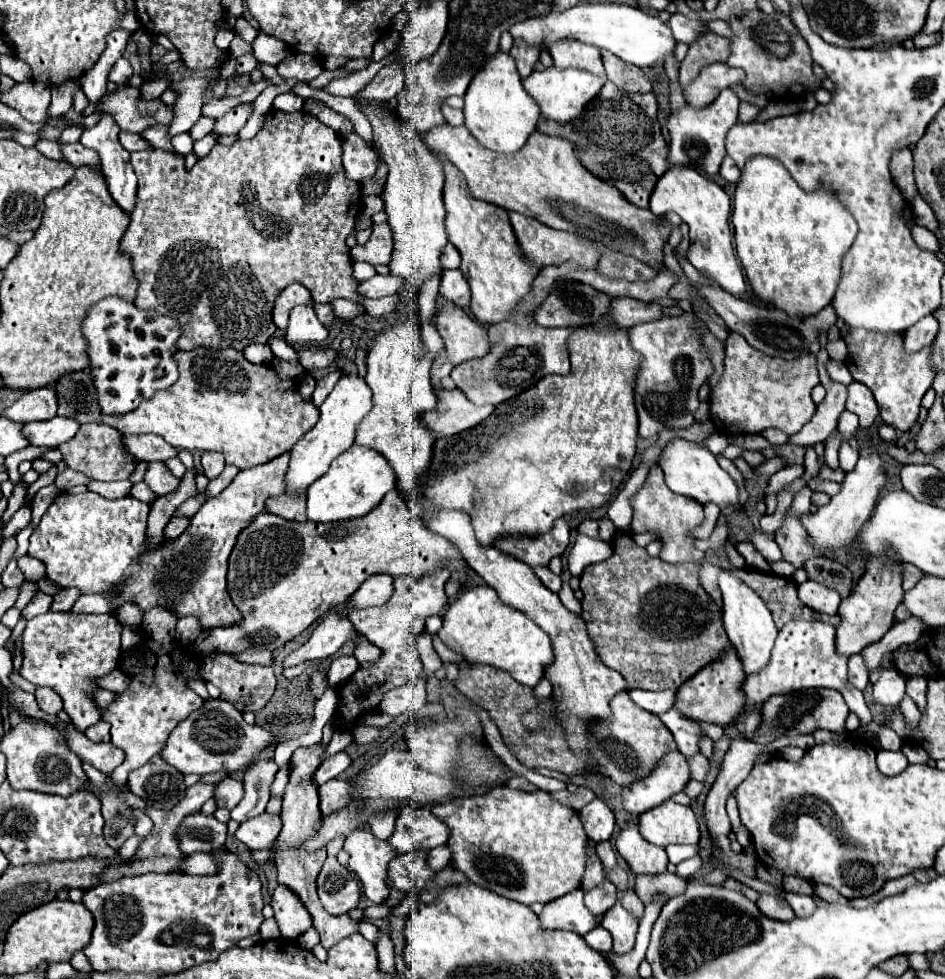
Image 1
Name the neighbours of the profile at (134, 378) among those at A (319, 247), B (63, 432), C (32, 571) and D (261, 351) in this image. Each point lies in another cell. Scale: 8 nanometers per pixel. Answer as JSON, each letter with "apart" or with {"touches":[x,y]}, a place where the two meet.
{"A":{"touches":[163,316]},"B":"apart","C":"apart","D":"apart"}

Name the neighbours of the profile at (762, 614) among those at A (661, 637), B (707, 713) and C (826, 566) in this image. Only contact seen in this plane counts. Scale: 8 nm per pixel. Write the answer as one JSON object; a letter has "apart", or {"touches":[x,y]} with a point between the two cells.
{"A":{"touches":[723,625]},"B":{"touches":[739,658]},"C":"apart"}

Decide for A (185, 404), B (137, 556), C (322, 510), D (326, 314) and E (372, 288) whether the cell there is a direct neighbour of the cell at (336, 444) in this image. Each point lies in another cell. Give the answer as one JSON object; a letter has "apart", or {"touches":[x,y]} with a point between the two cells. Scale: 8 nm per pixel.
{"A":{"touches":[306,430]},"B":{"touches":[285,473]},"C":{"touches":[327,469]},"D":"apart","E":"apart"}

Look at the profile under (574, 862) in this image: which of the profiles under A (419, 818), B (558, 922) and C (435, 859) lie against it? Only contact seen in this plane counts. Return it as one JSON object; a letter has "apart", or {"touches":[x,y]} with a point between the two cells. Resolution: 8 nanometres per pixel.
{"A":{"touches":[443,822]},"B":{"touches":[562,896]},"C":{"touches":[451,852]}}

